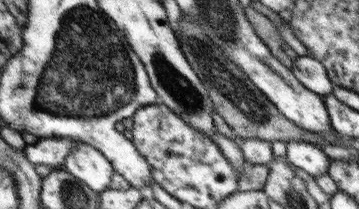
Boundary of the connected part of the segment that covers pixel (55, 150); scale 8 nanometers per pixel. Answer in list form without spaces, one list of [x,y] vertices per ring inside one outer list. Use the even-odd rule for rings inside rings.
[[[41,138],[34,145],[26,145],[24,148],[24,156],[26,159],[34,165],[49,165],[50,167],[62,168],[64,160],[71,153],[73,144],[79,142],[73,142],[71,140],[61,140],[61,138]]]

